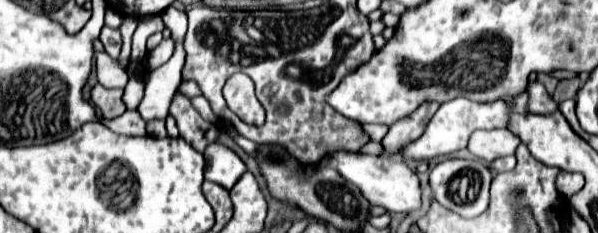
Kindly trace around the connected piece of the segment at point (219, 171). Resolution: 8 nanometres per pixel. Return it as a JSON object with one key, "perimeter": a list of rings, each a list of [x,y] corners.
{"perimeter":[[[211,144],[205,150],[205,180],[221,184],[223,188],[231,190],[233,184],[247,172],[243,160],[223,144]]]}

